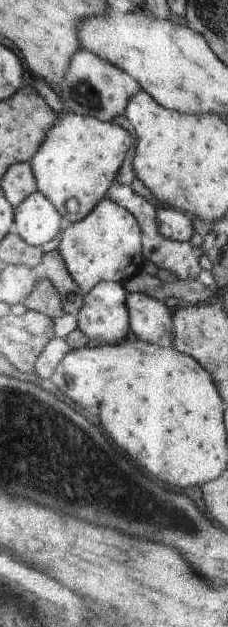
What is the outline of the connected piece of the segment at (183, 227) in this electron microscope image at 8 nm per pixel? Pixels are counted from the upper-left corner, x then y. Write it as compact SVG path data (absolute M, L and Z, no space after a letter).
M157 206L156 221L159 232L166 238L174 241L189 241L193 236L194 228L189 214L174 210L173 207Z

